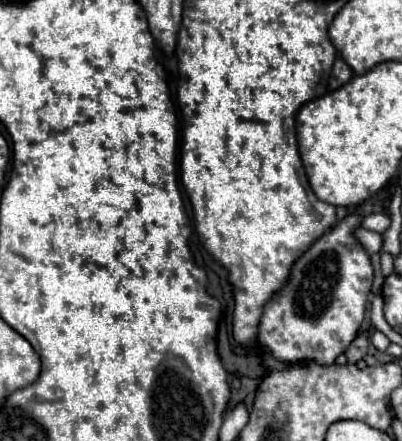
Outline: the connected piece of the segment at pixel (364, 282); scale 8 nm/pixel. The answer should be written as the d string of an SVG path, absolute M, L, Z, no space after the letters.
M347 215L315 241L311 249L295 261L289 285L265 305L259 323L259 343L279 361L297 363L313 359L321 365L329 365L355 339L373 283L369 255L355 237L355 229L361 227L361 221L361 215Z

